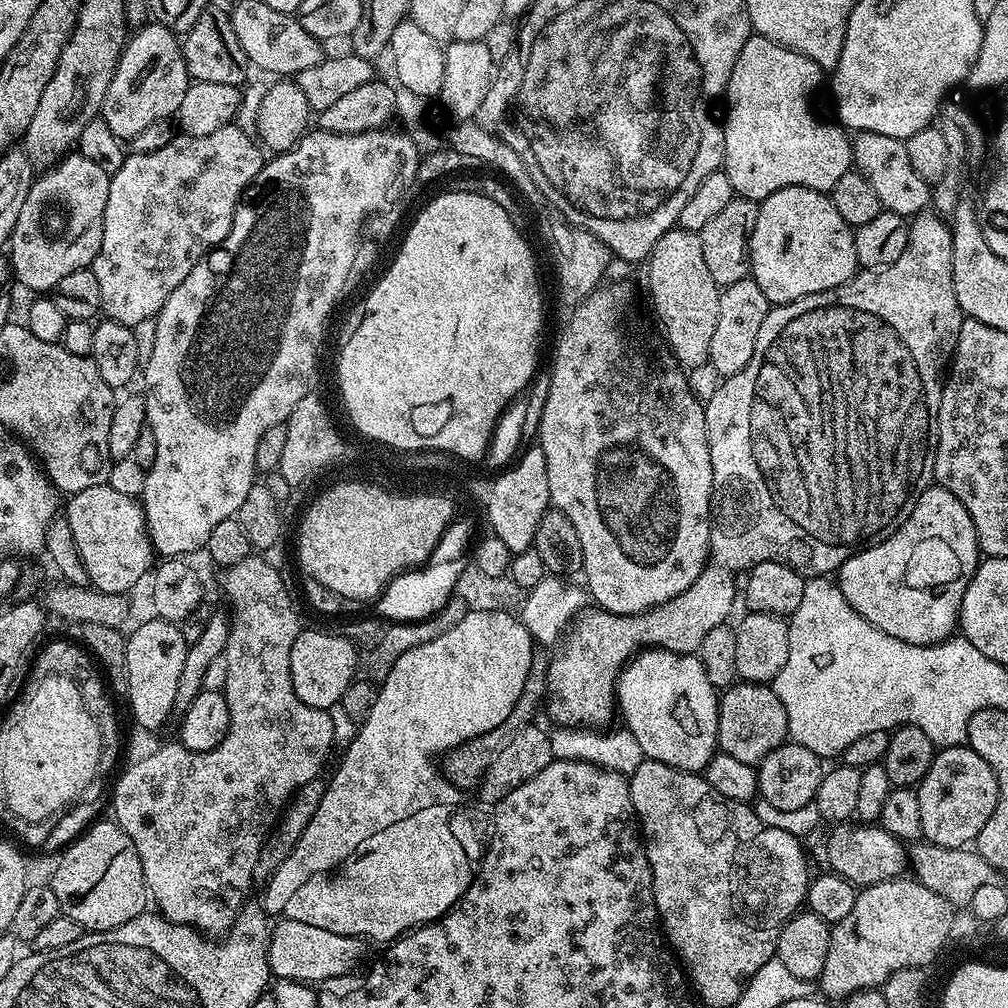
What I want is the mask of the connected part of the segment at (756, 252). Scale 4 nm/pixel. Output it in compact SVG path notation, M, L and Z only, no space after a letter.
M795 184L759 201L758 218L753 222L748 237L748 262L751 279L758 282L769 305L789 304L803 296L842 286L856 275L858 265L854 254L854 229L844 221L842 214L838 214L825 193Z

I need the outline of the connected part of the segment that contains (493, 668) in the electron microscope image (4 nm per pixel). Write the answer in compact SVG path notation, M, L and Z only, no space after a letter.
M482 610L481 612L468 611L466 616L462 618L456 626L447 630L446 634L441 634L434 641L425 642L422 646L416 646L414 649L406 650L388 673L382 676L381 684L376 688L376 697L370 706L370 714L359 725L360 729L354 732L355 740L444 740L451 738L464 743L468 739L476 738L479 735L486 734L488 731L500 727L503 723L507 723L511 716L511 712L518 702L519 695L522 694L522 688L526 683L526 676L530 671L531 658L534 653L534 641L532 636L526 630L526 626L521 622L519 615L513 614L511 611L491 612L490 610Z

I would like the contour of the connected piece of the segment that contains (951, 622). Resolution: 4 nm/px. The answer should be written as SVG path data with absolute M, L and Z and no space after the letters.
M930 486L918 498L914 510L910 510L910 518L898 526L890 538L878 542L869 548L854 553L838 569L841 596L866 618L878 630L911 644L938 644L949 639L957 631L960 619L960 603L966 594L966 586L976 572L982 553L976 537L976 527L966 514L966 506L950 494L950 490L939 486Z

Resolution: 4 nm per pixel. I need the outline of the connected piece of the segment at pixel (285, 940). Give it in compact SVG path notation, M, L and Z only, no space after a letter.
M282 918L269 933L268 965L277 979L294 980L309 986L319 985L330 978L347 976L360 960L361 937L331 932L309 923Z

